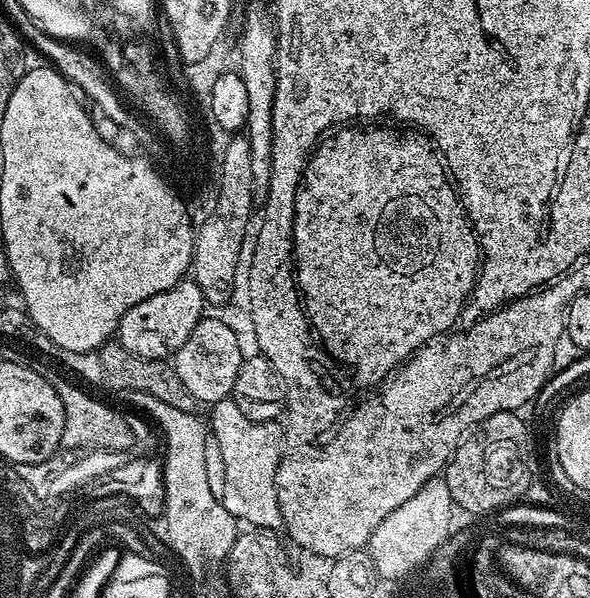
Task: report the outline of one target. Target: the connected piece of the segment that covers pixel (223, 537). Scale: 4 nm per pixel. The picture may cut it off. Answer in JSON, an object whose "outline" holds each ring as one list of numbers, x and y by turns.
{"outline":[[132,393,130,399,144,410,154,414,156,422,162,426,162,435,166,438,166,456,161,456,161,481,165,495,164,520,166,519,166,535,170,538,170,547,190,567,202,567,206,559,225,560,240,532,240,523,228,513,221,499,212,497,208,486,204,465,204,445,208,436,207,424,198,420,199,416,192,412,181,412,172,405,164,403,148,394]]}

